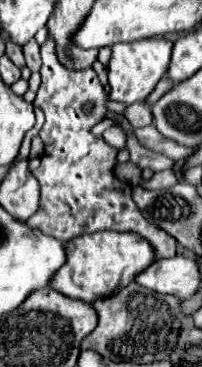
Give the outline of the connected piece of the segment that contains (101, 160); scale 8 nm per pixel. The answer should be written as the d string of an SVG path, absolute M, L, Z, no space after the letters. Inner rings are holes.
M46 39L40 53L42 85L36 93L34 105L38 105L46 115L46 123L40 129L44 155L40 159L40 167L34 171L34 177L40 183L40 209L28 219L28 225L64 243L72 237L106 229L138 233L154 247L158 257L174 257L176 239L144 219L130 197L130 185L114 175L118 151L104 139L90 133L90 127L98 123L98 117L106 115L106 93L96 73L92 69L76 71L64 67L56 57L52 39ZM86 103L92 103L90 113L84 111Z

